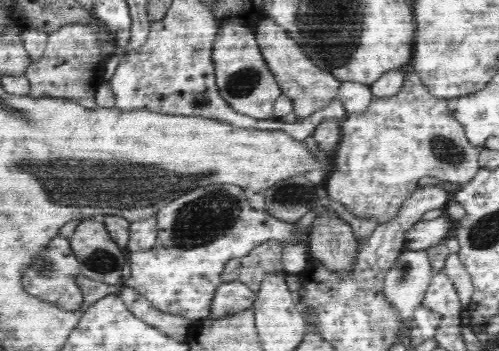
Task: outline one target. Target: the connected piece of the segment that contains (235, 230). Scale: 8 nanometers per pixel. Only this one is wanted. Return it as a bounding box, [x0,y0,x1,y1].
[121,184,312,324]

